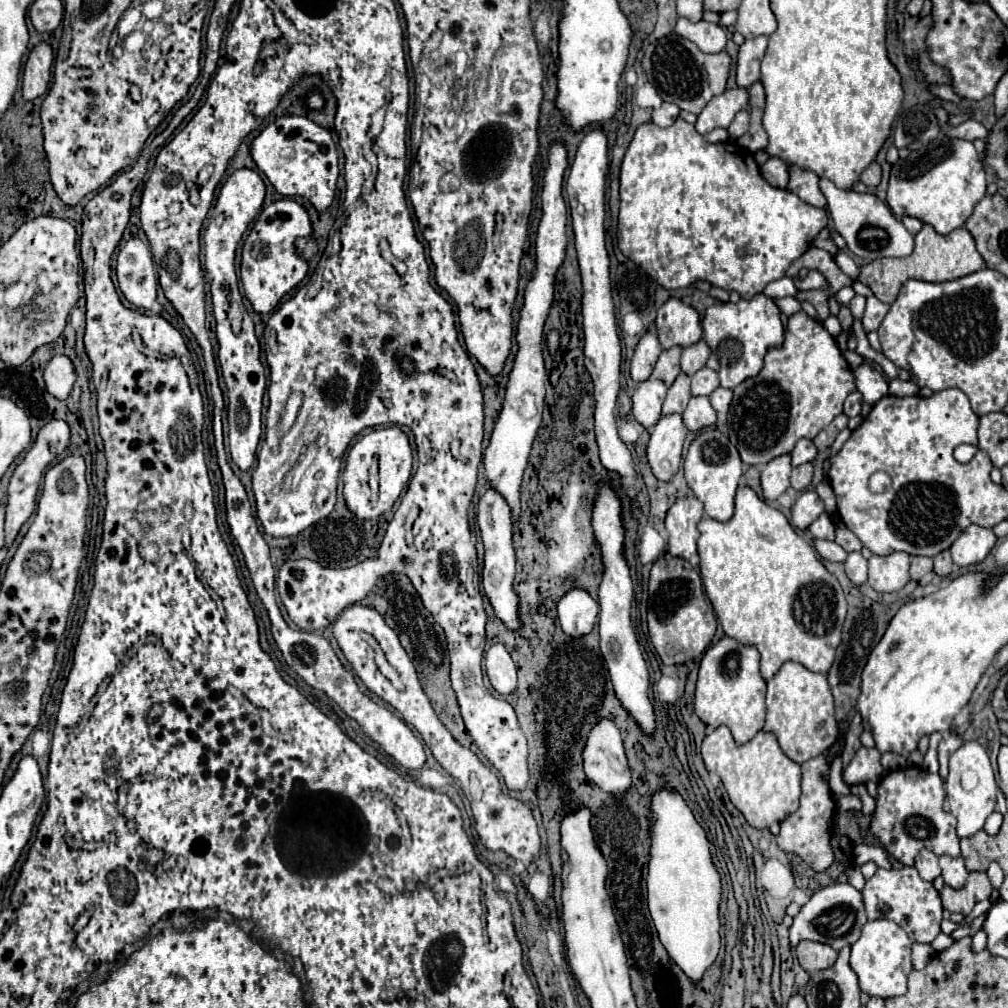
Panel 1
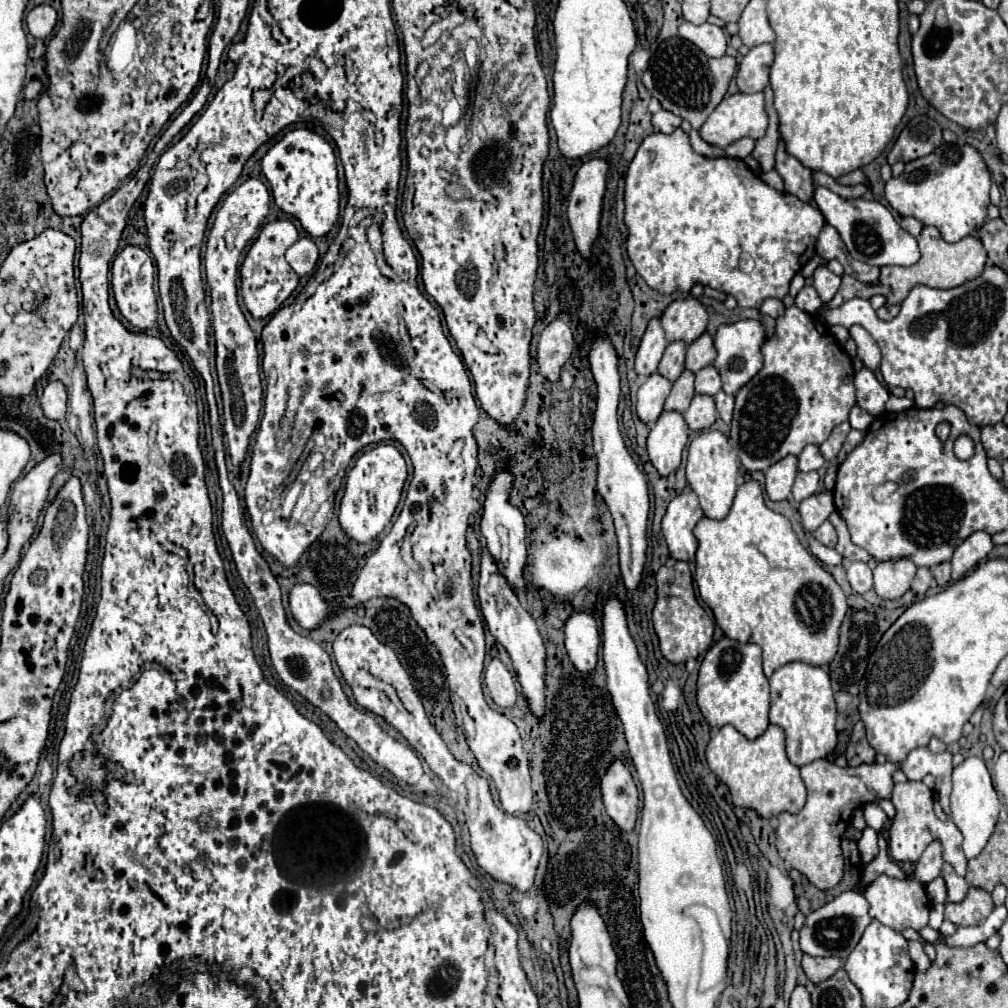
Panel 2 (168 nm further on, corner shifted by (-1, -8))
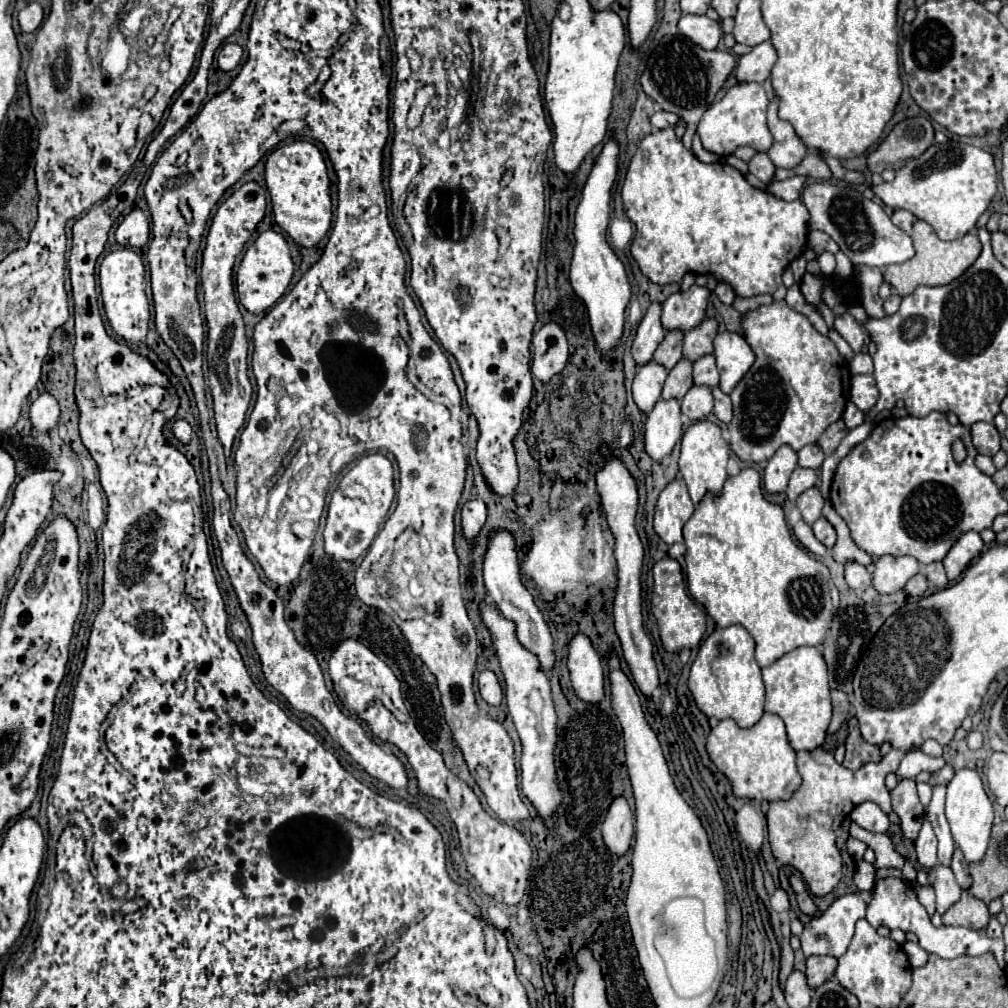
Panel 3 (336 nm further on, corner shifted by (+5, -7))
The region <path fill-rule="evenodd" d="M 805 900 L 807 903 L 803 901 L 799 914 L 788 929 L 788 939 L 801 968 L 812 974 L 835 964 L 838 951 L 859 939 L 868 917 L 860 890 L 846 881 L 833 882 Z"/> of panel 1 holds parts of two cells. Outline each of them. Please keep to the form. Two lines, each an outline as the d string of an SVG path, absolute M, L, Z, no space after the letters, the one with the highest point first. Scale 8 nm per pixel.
M833 882L805 900L807 903L803 901L799 914L788 929L788 939L793 950L800 941L808 940L825 943L840 951L843 947L853 945L859 939L865 923L868 923L860 890L854 889L849 882Z
M808 940L800 941L794 953L801 968L810 974L831 967L838 956L838 951L830 945Z

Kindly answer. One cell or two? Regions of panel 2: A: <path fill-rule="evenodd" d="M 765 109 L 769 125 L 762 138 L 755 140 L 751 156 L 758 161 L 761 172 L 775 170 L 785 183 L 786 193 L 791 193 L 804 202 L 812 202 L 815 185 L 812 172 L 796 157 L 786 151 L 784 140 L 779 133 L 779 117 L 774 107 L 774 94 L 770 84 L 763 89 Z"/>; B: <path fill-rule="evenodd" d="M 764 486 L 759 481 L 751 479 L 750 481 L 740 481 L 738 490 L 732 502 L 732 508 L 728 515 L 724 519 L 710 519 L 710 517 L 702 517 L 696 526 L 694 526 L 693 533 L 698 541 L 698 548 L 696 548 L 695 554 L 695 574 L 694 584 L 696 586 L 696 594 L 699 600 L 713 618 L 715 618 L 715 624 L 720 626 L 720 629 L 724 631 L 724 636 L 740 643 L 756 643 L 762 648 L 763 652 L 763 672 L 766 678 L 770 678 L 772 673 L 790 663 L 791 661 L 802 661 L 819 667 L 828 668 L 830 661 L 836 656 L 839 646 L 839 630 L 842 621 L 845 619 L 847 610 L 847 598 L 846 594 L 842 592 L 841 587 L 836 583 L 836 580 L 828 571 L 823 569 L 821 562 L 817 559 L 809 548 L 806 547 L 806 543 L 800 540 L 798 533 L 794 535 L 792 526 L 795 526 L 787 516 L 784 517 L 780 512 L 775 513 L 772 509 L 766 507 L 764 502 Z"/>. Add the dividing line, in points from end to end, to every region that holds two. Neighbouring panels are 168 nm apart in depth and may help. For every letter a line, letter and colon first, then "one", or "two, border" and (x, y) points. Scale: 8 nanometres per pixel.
A: two, border (780, 137), (774, 153), (775, 169)
B: one

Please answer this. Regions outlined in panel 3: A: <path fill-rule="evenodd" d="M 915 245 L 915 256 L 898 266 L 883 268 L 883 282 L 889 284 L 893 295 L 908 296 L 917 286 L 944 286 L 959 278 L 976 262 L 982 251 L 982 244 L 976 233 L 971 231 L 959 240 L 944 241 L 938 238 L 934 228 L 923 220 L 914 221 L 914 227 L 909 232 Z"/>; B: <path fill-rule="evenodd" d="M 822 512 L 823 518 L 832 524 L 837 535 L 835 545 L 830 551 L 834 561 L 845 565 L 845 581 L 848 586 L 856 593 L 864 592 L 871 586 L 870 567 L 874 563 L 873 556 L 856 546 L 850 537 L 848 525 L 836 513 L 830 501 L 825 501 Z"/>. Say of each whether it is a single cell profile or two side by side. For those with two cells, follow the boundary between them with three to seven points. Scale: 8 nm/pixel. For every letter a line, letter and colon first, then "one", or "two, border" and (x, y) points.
A: one
B: two, border (844, 564), (847, 561), (856, 561), (869, 567)

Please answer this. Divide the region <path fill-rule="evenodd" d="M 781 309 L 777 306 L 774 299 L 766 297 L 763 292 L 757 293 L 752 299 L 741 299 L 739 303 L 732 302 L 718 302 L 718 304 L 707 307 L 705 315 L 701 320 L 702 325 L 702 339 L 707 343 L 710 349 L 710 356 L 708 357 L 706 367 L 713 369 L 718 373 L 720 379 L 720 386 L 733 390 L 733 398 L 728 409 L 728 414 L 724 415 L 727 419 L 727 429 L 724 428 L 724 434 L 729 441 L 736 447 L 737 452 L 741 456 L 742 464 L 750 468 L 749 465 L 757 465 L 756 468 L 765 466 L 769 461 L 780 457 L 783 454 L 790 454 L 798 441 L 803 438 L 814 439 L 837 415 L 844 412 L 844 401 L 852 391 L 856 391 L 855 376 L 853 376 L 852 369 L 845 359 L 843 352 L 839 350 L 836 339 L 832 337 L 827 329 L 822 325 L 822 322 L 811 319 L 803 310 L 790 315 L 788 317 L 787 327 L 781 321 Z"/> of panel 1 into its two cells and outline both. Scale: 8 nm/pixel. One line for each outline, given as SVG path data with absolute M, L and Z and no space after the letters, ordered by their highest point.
M763 292L757 293L752 299L742 298L739 303L718 302L718 304L707 307L705 315L701 320L702 339L710 349L706 367L718 373L721 387L733 390L746 379L757 376L763 368L767 351L772 348L782 347L786 328L784 328L781 321L781 314L781 309L779 309L775 300L766 297Z
M803 310L790 315L785 330L782 347L767 351L763 368L755 377L746 379L733 389L733 398L728 409L727 429L724 434L736 447L742 464L765 466L769 461L783 454L790 454L798 441L803 438L814 439L837 415L844 412L844 401L852 391L856 391L855 376L839 350L836 339L832 337L822 322L811 319Z

